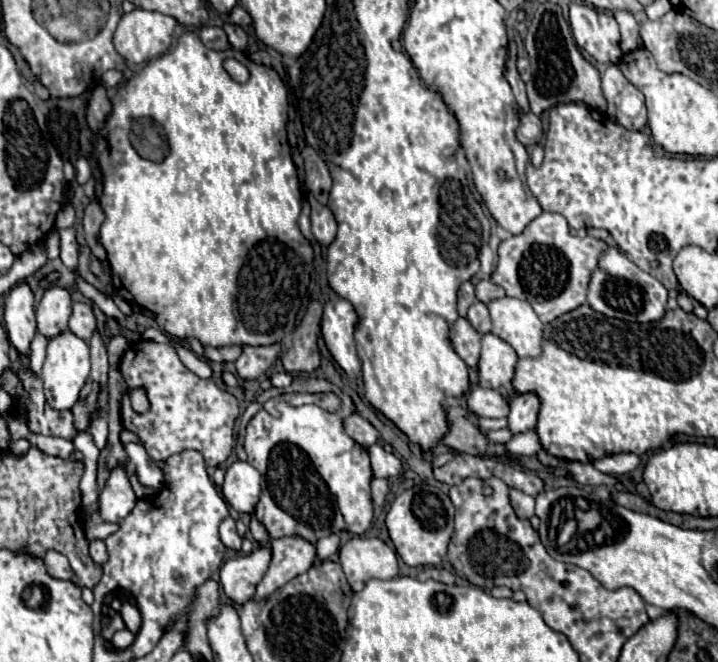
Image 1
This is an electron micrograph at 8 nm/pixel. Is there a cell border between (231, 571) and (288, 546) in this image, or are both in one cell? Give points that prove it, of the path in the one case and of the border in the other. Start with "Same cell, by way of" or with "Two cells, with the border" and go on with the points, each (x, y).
Two cells, with the border (253, 598), (257, 585), (261, 582), (263, 575), (265, 575), (266, 570), (269, 568), (269, 561), (271, 558), (271, 550), (267, 546), (257, 545)

